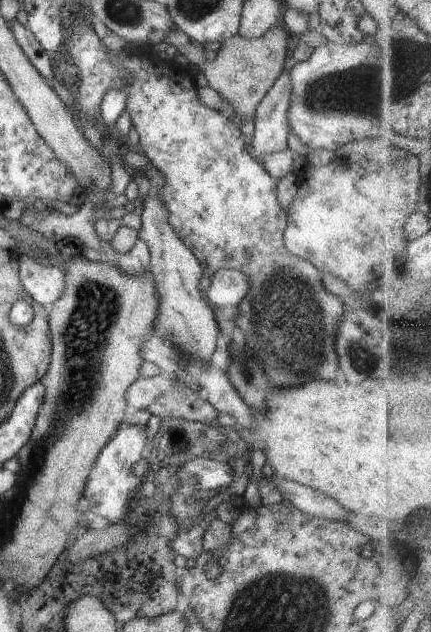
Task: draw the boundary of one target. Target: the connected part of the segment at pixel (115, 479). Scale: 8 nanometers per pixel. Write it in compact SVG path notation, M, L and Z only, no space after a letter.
M122 421L115 434L107 441L107 444L99 451L95 462L87 475L86 495L92 501L90 511L98 515L98 519L108 519L110 524L122 521L128 509L129 499L138 490L144 479L136 477L130 468L147 453L146 433L140 425L127 424Z

